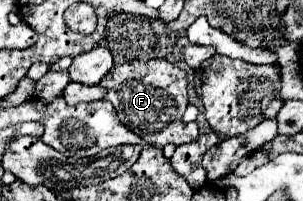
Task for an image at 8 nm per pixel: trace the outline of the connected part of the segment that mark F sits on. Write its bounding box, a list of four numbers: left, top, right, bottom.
[101,59,199,147]

